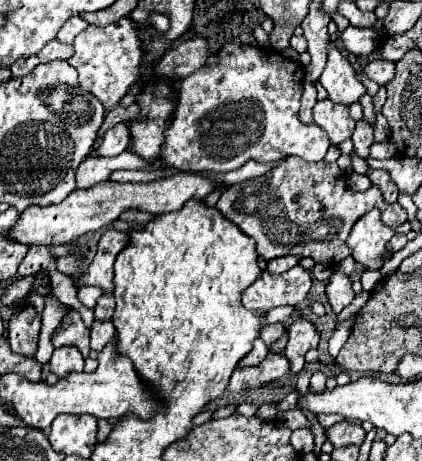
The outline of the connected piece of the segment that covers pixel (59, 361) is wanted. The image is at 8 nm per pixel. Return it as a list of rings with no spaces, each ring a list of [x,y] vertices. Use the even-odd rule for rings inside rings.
[[[62,346],[54,350],[50,358],[50,368],[58,378],[64,378],[70,372],[82,372],[84,358],[74,346]]]

